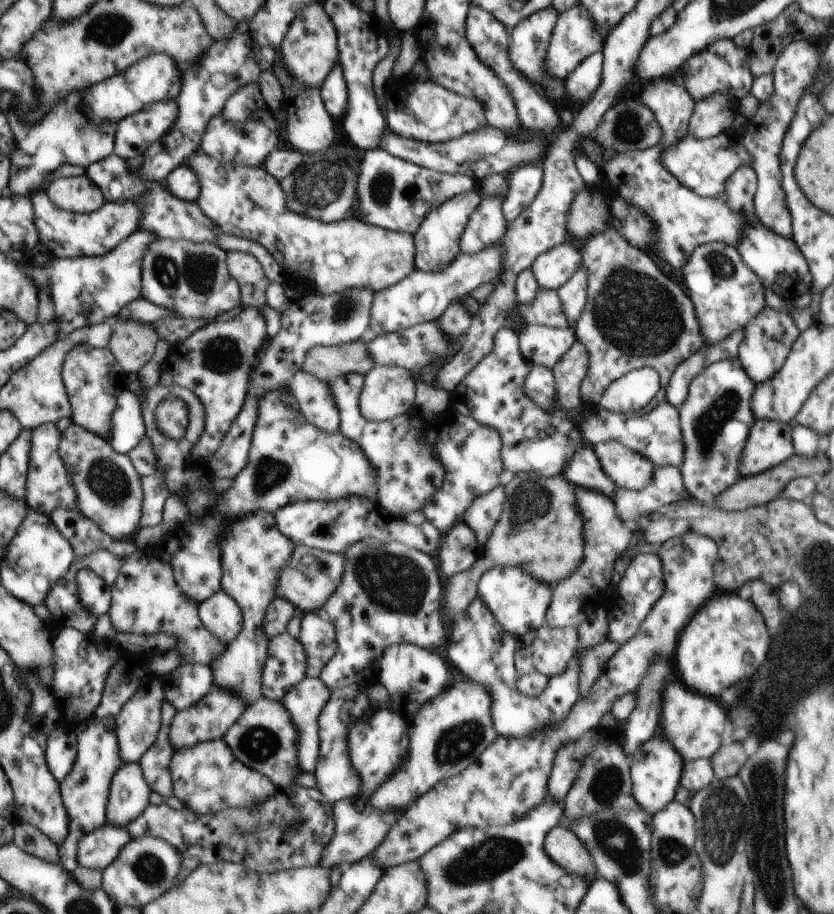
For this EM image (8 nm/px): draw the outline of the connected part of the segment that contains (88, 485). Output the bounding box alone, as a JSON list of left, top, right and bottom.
[59,422,143,539]

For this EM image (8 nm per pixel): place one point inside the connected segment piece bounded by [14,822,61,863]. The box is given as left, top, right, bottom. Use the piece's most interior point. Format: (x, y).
(28, 837)

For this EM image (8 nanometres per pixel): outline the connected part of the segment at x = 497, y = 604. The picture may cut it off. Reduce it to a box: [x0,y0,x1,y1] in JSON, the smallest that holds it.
[477,565,553,638]

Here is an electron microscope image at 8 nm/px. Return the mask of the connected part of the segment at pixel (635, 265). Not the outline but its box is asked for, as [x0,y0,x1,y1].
[574,224,705,415]

